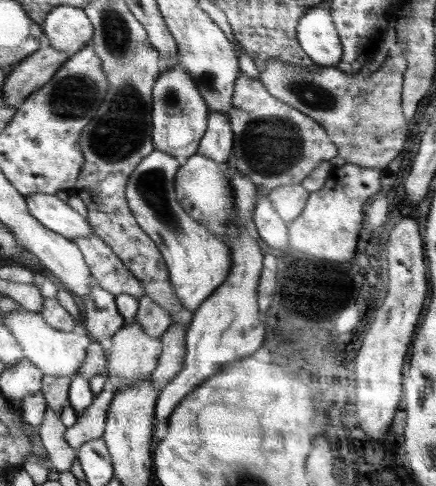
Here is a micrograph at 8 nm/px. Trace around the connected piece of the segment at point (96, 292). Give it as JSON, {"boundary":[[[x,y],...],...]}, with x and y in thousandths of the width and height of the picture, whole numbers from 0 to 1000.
{"boundary":[[[216,574],[204,576],[206,603],[190,613],[195,650],[186,658],[188,675],[200,675],[209,691],[227,704],[255,695],[284,667],[284,650],[266,628],[266,609],[241,599]]]}

